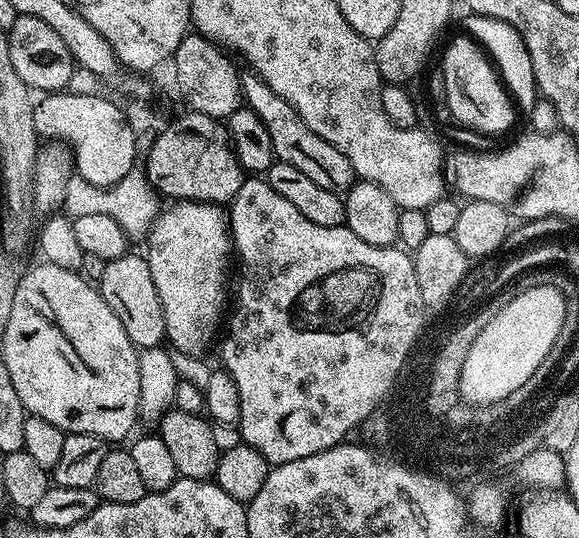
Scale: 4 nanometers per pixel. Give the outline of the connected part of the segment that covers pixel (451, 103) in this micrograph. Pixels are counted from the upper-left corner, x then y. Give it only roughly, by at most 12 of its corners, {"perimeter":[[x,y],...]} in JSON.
{"perimeter":[[468,34],[444,52],[446,107],[476,132],[518,116],[488,53]]}

